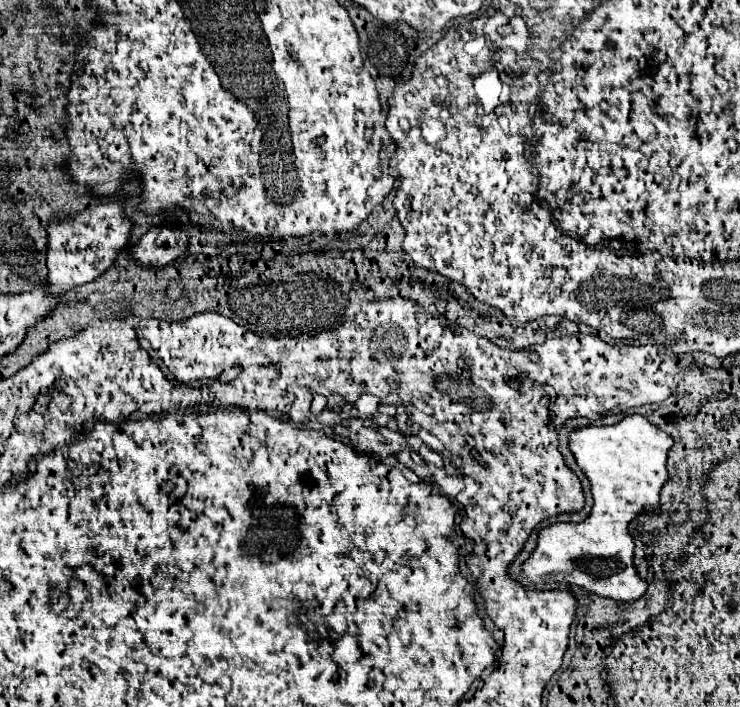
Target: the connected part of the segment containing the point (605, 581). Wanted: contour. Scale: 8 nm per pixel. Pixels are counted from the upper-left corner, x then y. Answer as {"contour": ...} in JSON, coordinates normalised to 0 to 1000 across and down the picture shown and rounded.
{"contour":[[[855,586],[842,591],[828,603],[791,603],[769,617],[769,634],[799,682],[799,696],[804,716],[791,738],[753,738],[728,752],[728,769],[723,781],[707,801],[707,815],[715,823],[726,823],[734,829],[739,823],[764,823],[791,832],[799,840],[828,846],[828,849],[864,849],[874,837],[874,823],[864,818],[855,798],[855,758],[850,755],[850,738],[864,727],[885,727],[891,724],[891,696],[896,685],[904,679],[901,670],[901,642],[909,631],[909,620],[899,614],[893,605],[882,603],[866,586]]]}

